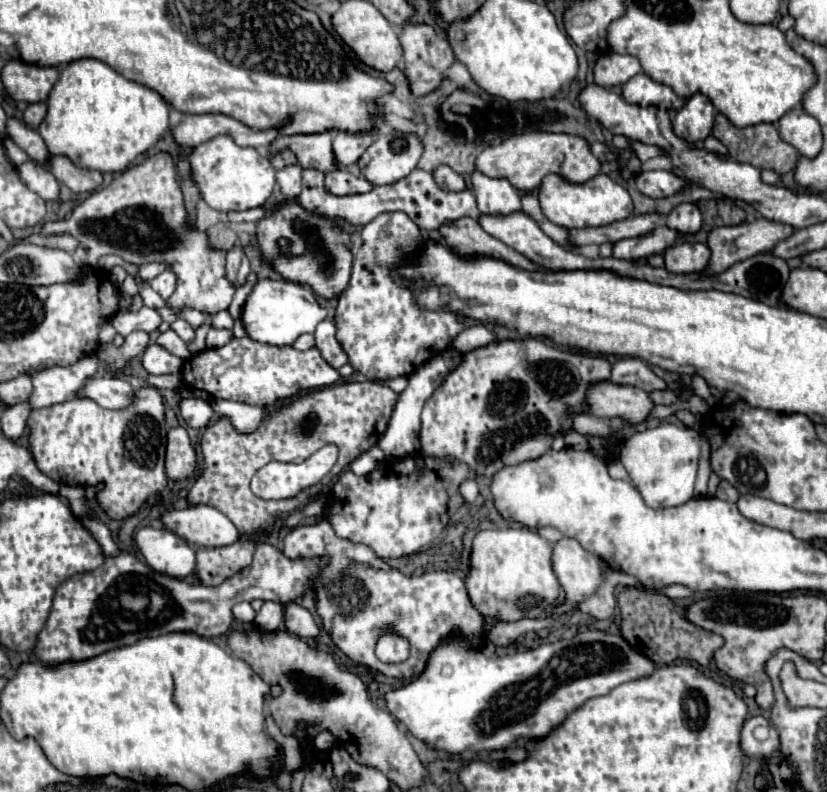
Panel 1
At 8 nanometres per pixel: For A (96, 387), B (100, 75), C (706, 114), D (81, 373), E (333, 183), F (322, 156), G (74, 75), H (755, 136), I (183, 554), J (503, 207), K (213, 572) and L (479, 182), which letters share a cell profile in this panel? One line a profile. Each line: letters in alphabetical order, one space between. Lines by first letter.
A
B G
C
D
E
F
H
I
J L
K

